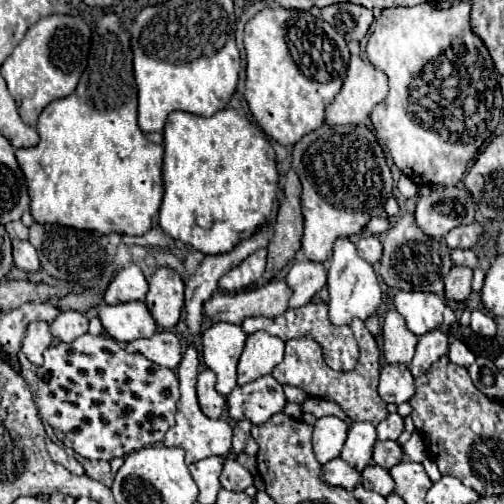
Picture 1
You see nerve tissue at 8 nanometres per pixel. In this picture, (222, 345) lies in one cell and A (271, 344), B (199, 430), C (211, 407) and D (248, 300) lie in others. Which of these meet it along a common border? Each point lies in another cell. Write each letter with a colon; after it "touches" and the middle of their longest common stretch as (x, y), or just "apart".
A: touches (239, 358)
B: touches (198, 353)
C: touches (215, 382)
D: touches (226, 322)

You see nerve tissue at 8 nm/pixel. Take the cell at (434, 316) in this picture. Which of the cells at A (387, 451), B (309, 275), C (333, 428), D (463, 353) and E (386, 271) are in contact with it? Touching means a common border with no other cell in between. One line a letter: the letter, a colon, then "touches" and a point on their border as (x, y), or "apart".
A: apart
B: apart
C: apart
D: apart
E: touches (420, 291)

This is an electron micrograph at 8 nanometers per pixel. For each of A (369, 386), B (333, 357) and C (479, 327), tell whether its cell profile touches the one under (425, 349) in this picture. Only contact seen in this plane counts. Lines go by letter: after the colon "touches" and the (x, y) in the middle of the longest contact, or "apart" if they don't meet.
A: apart
B: apart
C: apart

